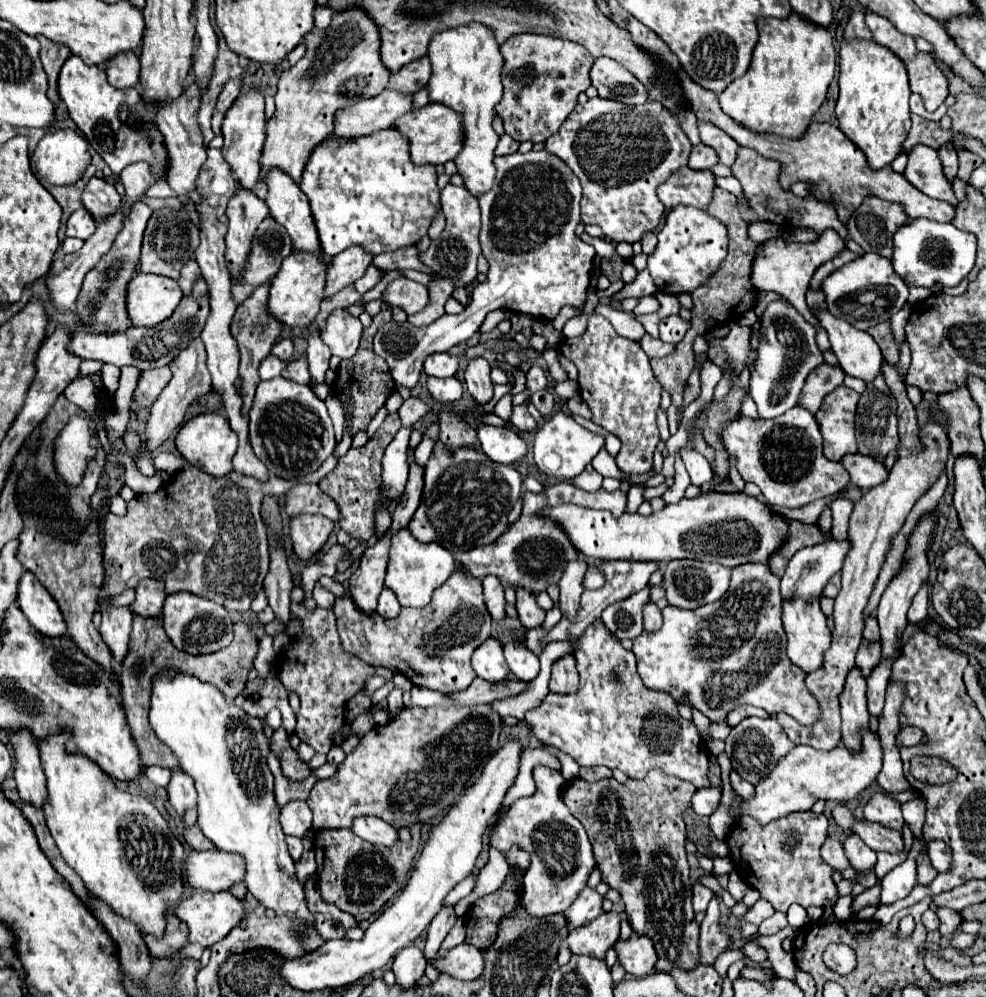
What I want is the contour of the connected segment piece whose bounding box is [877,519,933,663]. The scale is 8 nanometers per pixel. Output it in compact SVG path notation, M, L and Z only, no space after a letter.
M921 519L917 523L917 527L911 533L905 557L903 557L903 565L901 565L899 573L895 575L895 579L885 589L885 593L881 597L881 603L877 607L877 619L879 619L879 627L881 627L881 641L879 641L881 643L881 659L879 659L879 663L883 663L883 661L895 661L901 655L901 635L903 635L905 627L909 625L909 621L907 621L907 609L911 605L913 595L919 591L921 583L929 575L929 563L927 563L927 555L925 555L927 551L925 549L927 549L927 543L929 543L931 529L933 529L933 519Z

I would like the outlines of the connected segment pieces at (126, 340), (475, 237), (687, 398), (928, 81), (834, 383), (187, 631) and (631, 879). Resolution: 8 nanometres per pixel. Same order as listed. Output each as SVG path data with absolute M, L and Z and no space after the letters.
M201 277L193 285L193 291L181 299L177 311L167 321L155 327L131 327L125 333L115 333L115 335L91 335L87 331L73 331L73 339L69 341L69 351L73 351L73 355L81 357L83 361L95 359L117 367L133 365L139 369L155 369L167 365L187 347L187 343L191 343L191 339L199 337L207 317L209 317L209 287Z
M447 185L441 191L441 209L447 215L447 225L443 233L435 239L431 239L431 245L425 253L419 253L419 261L431 269L433 281L427 285L429 289L429 303L415 315L409 315L407 321L415 327L425 327L445 315L445 301L453 295L457 287L467 287L477 277L477 257L481 253L479 247L479 227L481 227L481 213L477 199L465 189Z
M693 370L688 379L688 386L684 393L684 406L696 400L701 392L699 370Z
M867 13L867 15L865 15L865 21L867 21L867 25L869 25L871 33L873 33L873 39L875 39L877 43L889 47L889 49L905 63L907 73L909 73L911 91L913 91L913 93L919 93L919 95L923 97L925 109L927 109L927 111L935 111L935 109L947 99L947 95L949 95L949 89L947 89L947 87L949 87L949 81L947 81L947 77L943 75L943 71L937 67L935 57L929 55L929 53L917 51L915 39L913 39L911 35L899 33L899 31L893 27L893 23L889 23L885 17L879 17L877 13Z
M823 363L821 367L809 373L809 379L805 381L805 387L801 391L801 399L797 405L815 413L821 407L823 397L829 395L829 391L837 389L843 383L843 379L845 379L845 373L839 367L831 367Z
M183 591L183 593L169 595L165 599L161 619L171 643L179 651L185 651L189 655L215 653L233 641L233 621L229 619L229 613L225 611L225 607L209 599L201 599L199 595L193 595L193 593Z
M649 771L649 775L641 781L629 779L625 785L617 783L615 779L601 779L597 783L587 783L583 779L569 781L565 791L561 793L563 803L569 811L583 823L589 841L593 843L593 857L597 859L597 869L601 871L601 879L611 887L617 889L623 903L625 915L631 927L637 933L649 935L657 949L657 963L655 969L669 973L673 967L691 971L699 963L699 923L695 921L695 913L691 907L691 879L689 879L689 865L685 859L685 821L683 811L689 809L689 801L695 793L695 787L683 779L675 779L665 775L663 771Z

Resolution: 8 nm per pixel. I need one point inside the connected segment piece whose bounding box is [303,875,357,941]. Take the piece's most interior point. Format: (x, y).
(332, 923)

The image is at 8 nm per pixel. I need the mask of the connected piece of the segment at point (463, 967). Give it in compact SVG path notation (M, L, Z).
M461 943L455 949L451 949L445 957L435 957L433 967L439 971L449 971L451 977L457 979L477 979L483 971L483 955L477 947Z

